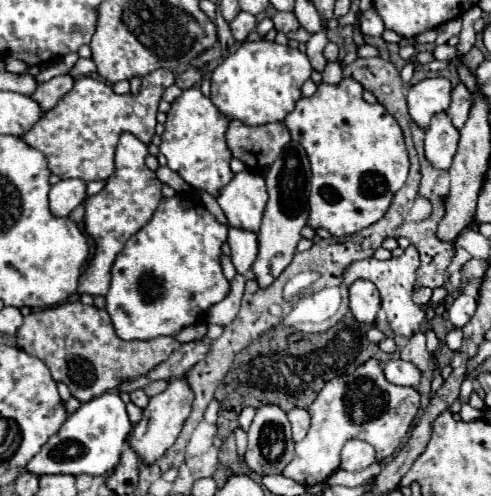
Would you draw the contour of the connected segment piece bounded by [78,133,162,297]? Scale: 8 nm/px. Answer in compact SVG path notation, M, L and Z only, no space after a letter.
M122 133L120 143L116 147L116 171L112 177L106 181L106 187L84 199L84 229L86 233L94 239L94 257L88 263L88 269L84 269L84 275L80 275L78 281L78 293L88 293L92 297L96 295L106 295L108 293L108 283L110 283L110 269L116 259L116 255L122 251L124 243L152 219L152 211L158 207L158 189L162 183L158 181L156 173L150 171L144 165L144 159L148 155L148 147L138 141L130 133Z

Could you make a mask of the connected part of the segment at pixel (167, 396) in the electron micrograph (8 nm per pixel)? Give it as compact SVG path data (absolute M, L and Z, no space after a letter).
M180 377L176 381L172 381L168 385L168 389L156 397L150 397L148 407L144 409L144 415L140 419L140 423L134 427L132 437L130 437L130 447L136 451L140 463L156 463L156 459L160 459L160 455L164 455L164 451L168 451L168 447L172 447L172 443L176 441L186 417L190 415L190 405L192 405L194 393L190 391L190 387L186 385L186 379Z

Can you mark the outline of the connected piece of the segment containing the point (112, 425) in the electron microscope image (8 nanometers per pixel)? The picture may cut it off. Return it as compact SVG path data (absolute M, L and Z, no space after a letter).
M104 393L88 403L82 403L80 409L64 421L60 431L46 441L40 453L26 463L24 471L30 471L36 477L52 473L104 475L120 463L120 455L126 447L126 437L130 435L130 431L132 423L120 395Z

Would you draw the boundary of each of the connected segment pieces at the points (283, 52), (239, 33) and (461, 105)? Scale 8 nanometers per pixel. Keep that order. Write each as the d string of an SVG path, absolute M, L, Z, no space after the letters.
M246 41L236 53L228 55L212 73L214 105L230 119L240 119L246 125L264 125L282 121L302 97L300 87L310 79L312 67L308 55L288 45L268 41Z
M240 11L232 21L230 21L230 29L232 29L232 35L236 41L244 41L246 35L250 31L254 31L256 27L256 17L252 13L246 13L246 11Z
M460 83L460 85L456 85L454 89L452 89L452 103L450 103L450 107L448 107L448 117L452 119L452 123L454 123L454 127L458 127L458 129L462 129L462 125L466 123L466 119L468 119L468 109L470 109L470 105L472 105L472 95L468 93L468 89Z

